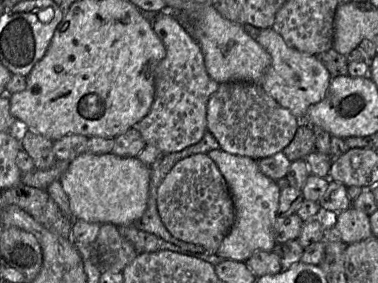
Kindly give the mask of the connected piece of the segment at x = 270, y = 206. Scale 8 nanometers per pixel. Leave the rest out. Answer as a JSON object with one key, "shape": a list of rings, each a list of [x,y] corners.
{"shape":[[[221,148],[211,150],[207,155],[215,162],[224,177],[234,203],[233,225],[219,246],[216,255],[223,259],[245,262],[259,251],[272,251],[274,222],[277,216],[280,188],[276,181],[265,176],[259,169],[257,160],[243,155],[228,153]]]}

